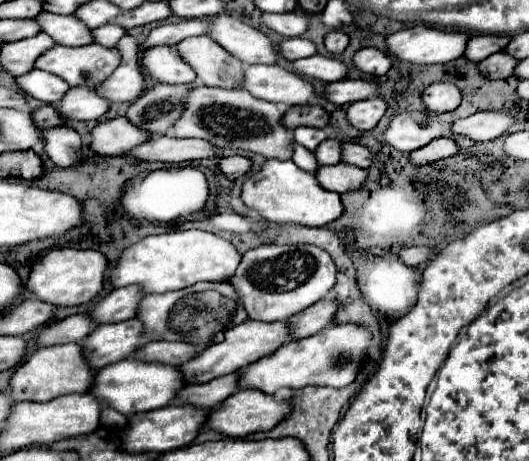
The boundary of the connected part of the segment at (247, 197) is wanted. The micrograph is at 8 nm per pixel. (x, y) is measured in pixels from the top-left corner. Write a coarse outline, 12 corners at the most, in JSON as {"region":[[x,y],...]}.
{"region":[[268,159],[242,201],[272,223],[324,227],[340,195],[294,161]]}

